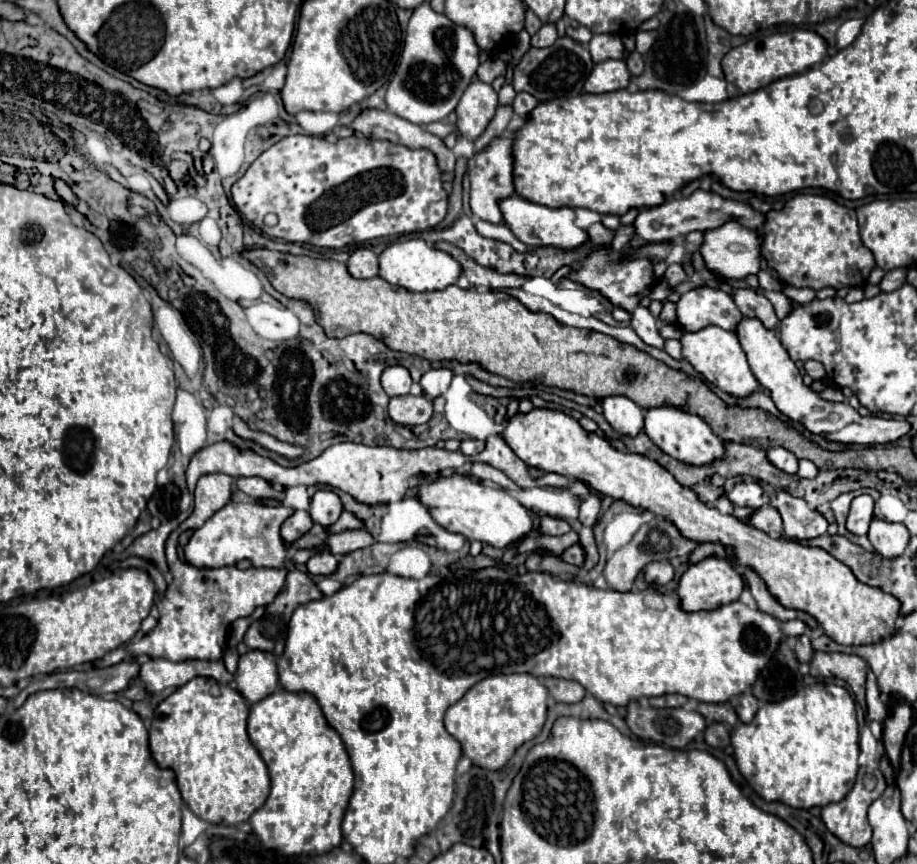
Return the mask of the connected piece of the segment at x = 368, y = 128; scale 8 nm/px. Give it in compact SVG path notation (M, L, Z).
M364 109L354 117L354 121L348 127L370 139L386 139L392 143L406 145L408 149L428 149L430 153L434 153L438 161L438 169L442 173L454 171L456 157L440 137L424 131L420 125L400 119L390 111Z

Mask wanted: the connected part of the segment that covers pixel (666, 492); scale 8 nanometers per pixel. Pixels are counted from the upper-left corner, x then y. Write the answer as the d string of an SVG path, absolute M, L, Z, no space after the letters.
M532 409L528 413L516 413L504 421L502 437L512 451L534 469L574 477L602 495L624 499L634 507L662 515L670 519L684 537L696 543L714 541L732 545L738 565L746 563L752 567L784 607L800 609L816 617L824 633L840 645L872 645L898 631L896 619L900 617L900 601L878 587L860 583L852 569L828 551L806 547L798 541L774 539L732 515L722 515L704 505L692 489L680 485L662 465L644 455L616 451L608 439L582 429L574 417L562 411Z

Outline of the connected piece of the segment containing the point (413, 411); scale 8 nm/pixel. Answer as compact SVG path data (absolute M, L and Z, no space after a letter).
M398 395L390 399L388 413L392 421L402 425L422 425L432 417L432 401L428 397L414 395Z

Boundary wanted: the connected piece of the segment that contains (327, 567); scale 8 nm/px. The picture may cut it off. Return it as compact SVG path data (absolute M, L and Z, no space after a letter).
M322 551L322 553L312 555L308 559L306 567L308 567L310 575L332 575L338 567L338 559L330 551Z

